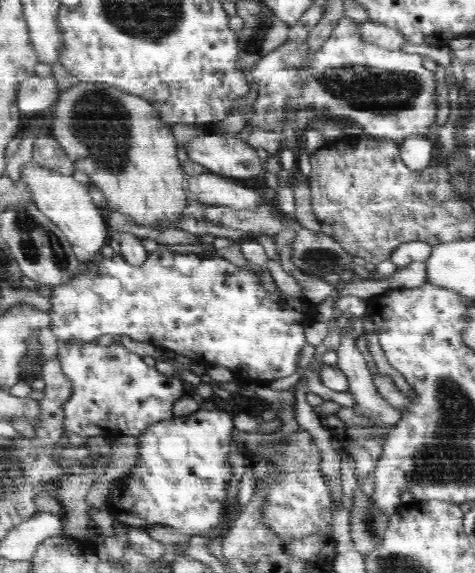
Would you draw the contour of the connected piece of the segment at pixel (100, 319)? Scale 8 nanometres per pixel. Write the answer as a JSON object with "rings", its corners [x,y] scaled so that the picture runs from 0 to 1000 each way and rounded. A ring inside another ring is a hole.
{"rings":[[[337,433],[322,438],[312,445],[312,450],[295,461],[278,461],[265,457],[257,447],[242,445],[234,452],[217,454],[213,464],[213,476],[185,475],[175,471],[166,475],[145,494],[128,496],[126,499],[109,503],[112,515],[103,520],[109,525],[109,541],[103,545],[107,550],[107,572],[120,593],[160,597],[192,597],[200,595],[208,586],[217,583],[236,583],[246,592],[253,585],[265,583],[280,593],[293,593],[293,597],[309,597],[322,600],[322,604],[335,604],[339,611],[352,618],[381,618],[398,623],[406,632],[434,634],[453,639],[474,639],[482,642],[495,660],[509,660],[514,663],[526,663],[528,667],[566,668],[579,663],[598,663],[600,656],[613,656],[621,653],[625,646],[625,635],[629,635],[629,621],[634,621],[634,611],[642,607],[646,593],[642,593],[642,574],[667,564],[667,531],[655,531],[646,524],[646,545],[642,545],[642,527],[634,517],[608,517],[600,510],[587,510],[583,517],[571,517],[554,499],[549,499],[549,489],[545,489],[545,478],[537,478],[533,471],[524,468],[503,468],[495,461],[474,454],[474,450],[417,450],[406,443],[364,443],[347,433]]]}

